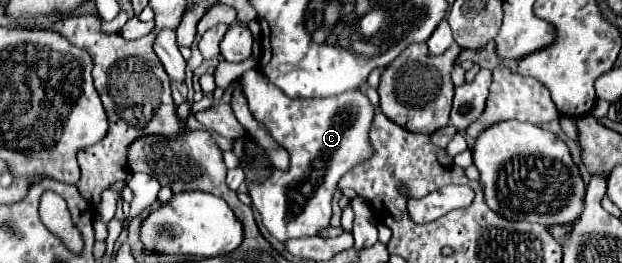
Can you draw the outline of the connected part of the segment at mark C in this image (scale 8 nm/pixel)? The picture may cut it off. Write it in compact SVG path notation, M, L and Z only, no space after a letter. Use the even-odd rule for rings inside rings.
M258 70L244 72L240 84L254 118L290 152L288 172L274 168L272 176L264 184L248 188L252 204L262 216L262 224L280 242L318 236L320 230L330 226L330 200L338 180L350 168L360 164L360 160L366 160L368 152L372 152L368 144L368 130L374 118L370 100L362 90L320 100L288 100L288 96L284 96L280 88L276 88Z

